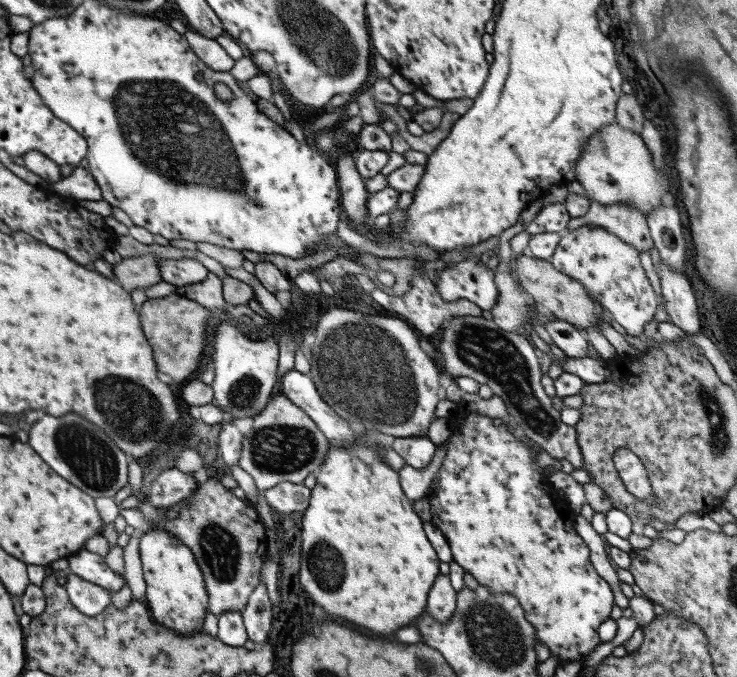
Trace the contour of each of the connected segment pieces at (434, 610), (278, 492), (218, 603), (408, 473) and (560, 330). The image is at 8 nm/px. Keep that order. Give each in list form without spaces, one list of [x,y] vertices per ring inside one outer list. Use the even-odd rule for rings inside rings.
[[[439,574],[429,590],[425,610],[435,622],[447,626],[447,622],[451,620],[451,616],[455,612],[455,606],[457,606],[457,592],[453,592],[449,578]]]
[[[279,482],[277,486],[263,492],[265,500],[283,514],[291,514],[293,510],[305,512],[311,498],[311,488],[305,484],[293,484],[293,482]]]
[[[207,478],[203,484],[197,482],[189,496],[189,504],[191,506],[179,510],[177,518],[165,522],[165,530],[193,552],[203,574],[209,612],[217,618],[223,612],[241,612],[261,580],[261,566],[265,564],[263,554],[267,548],[263,532],[265,522],[259,520],[259,514],[247,502],[227,492],[219,478]]]
[[[445,444],[437,446],[431,464],[429,464],[423,472],[413,470],[411,466],[403,466],[403,468],[397,472],[397,476],[399,476],[399,486],[401,486],[403,494],[405,494],[411,502],[417,500],[417,498],[421,498],[421,496],[425,496],[425,494],[429,494],[429,490],[427,490],[427,488],[429,488],[429,480],[431,480],[433,474],[441,468],[441,462],[443,462],[443,458],[445,458],[445,450],[447,450]]]
[[[553,318],[553,320],[549,320],[549,322],[541,324],[541,326],[547,330],[547,336],[565,354],[567,360],[579,360],[579,358],[589,356],[585,334],[575,330],[569,322]]]

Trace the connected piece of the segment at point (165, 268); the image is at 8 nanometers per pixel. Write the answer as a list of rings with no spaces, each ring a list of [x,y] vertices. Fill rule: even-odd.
[[[179,258],[179,260],[163,260],[161,262],[161,278],[177,288],[187,284],[197,284],[207,278],[209,270],[195,258]]]

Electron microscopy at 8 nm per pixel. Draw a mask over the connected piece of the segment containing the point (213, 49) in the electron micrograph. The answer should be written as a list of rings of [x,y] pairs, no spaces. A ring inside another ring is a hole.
[[[187,30],[183,36],[185,36],[189,48],[193,50],[193,54],[195,54],[203,64],[207,64],[211,70],[215,70],[215,72],[221,74],[221,72],[229,72],[229,70],[233,68],[235,60],[231,60],[231,58],[225,54],[225,50],[217,44],[217,40],[203,38],[201,34],[191,32],[191,30]]]

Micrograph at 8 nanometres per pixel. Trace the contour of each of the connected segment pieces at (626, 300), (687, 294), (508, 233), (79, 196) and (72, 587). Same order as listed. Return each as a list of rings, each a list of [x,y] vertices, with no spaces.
[[[593,226],[565,230],[549,262],[563,274],[579,280],[595,298],[595,302],[609,314],[609,318],[625,328],[629,336],[643,334],[647,322],[653,318],[661,302],[659,298],[655,298],[655,292],[649,286],[647,276],[643,274],[643,268],[639,264],[639,252],[605,230]]]
[[[659,264],[659,278],[661,278],[661,298],[665,300],[663,302],[665,312],[669,314],[671,322],[677,328],[681,328],[687,336],[699,336],[701,322],[697,316],[697,304],[685,274],[671,272],[665,264]]]
[[[517,224],[499,234],[499,244],[495,248],[495,254],[499,256],[499,266],[495,268],[495,284],[499,290],[499,298],[497,298],[495,306],[489,310],[489,314],[491,314],[493,324],[497,324],[501,330],[527,336],[531,332],[529,306],[535,302],[517,292],[519,288],[515,286],[515,278],[509,270],[513,252],[509,250],[507,242],[519,232],[525,232],[525,228],[521,228]]]
[[[77,166],[77,168],[71,172],[71,176],[63,178],[63,180],[59,182],[57,192],[63,194],[63,196],[73,198],[73,200],[77,200],[77,202],[101,202],[101,200],[103,200],[101,190],[97,188],[97,182],[95,182],[93,176],[91,176],[85,168],[81,168],[81,166]]]
[[[69,574],[65,578],[65,592],[67,592],[67,598],[71,600],[73,608],[79,612],[79,614],[85,614],[85,616],[97,616],[101,614],[111,602],[111,592],[107,592],[105,588],[97,586],[97,584],[91,584],[87,580],[81,580],[79,576],[75,574]]]

